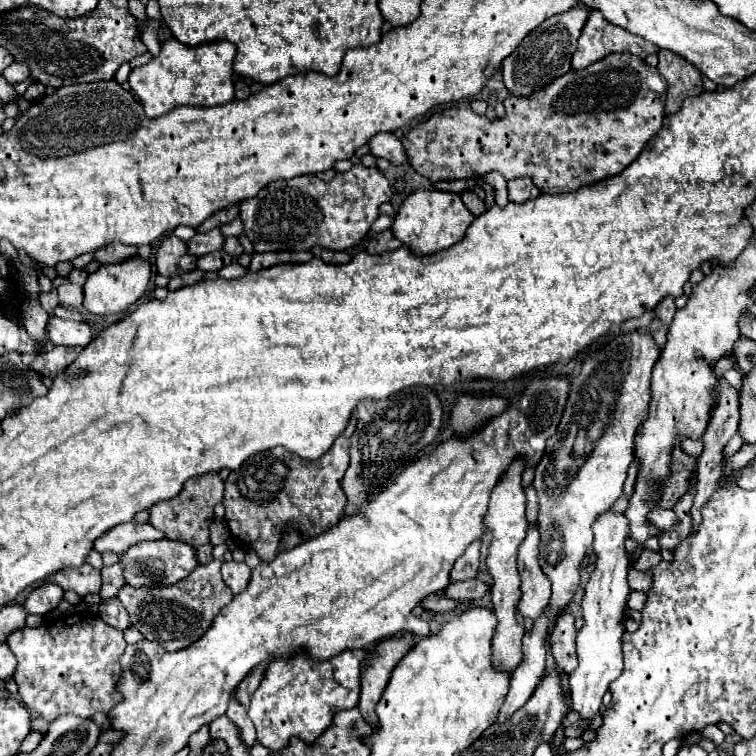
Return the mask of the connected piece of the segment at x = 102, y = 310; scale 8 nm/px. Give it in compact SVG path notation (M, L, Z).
M131 256L131 260L121 260L115 264L103 264L99 266L99 270L95 270L93 274L89 274L83 290L85 290L85 300L83 306L91 312L91 314L117 314L117 312L125 312L131 304L135 304L151 278L151 262L137 256Z

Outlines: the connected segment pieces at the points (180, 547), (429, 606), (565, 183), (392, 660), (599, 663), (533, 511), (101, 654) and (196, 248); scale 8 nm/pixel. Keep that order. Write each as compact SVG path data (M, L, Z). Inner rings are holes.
M163 538L163 540L139 542L139 544L131 546L125 552L125 556L119 558L119 562L123 564L125 584L129 584L133 588L163 588L163 586L171 586L171 584L187 578L197 566L197 556L195 556L195 548L191 548L189 544L181 544L175 540Z
M431 594L427 598L421 600L421 606L425 610L431 610L431 612L449 612L449 610L455 610L455 606L459 606L461 602L455 602L455 600L445 600L443 596L437 596L437 594Z
M611 54L603 60L583 68L569 70L559 76L555 84L543 88L543 92L533 92L531 96L507 96L503 100L505 116L489 120L471 110L465 100L461 104L449 106L419 126L411 128L403 138L403 148L409 158L409 166L429 178L439 180L463 180L463 166L467 178L481 178L497 170L505 180L527 176L533 184L547 194L575 192L581 186L599 182L607 176L623 172L645 148L645 144L659 132L663 122L665 98L661 92L653 92L647 84L651 66L633 54Z
M409 634L409 638L401 636L395 640L393 638L383 640L375 650L373 660L367 660L367 664L365 664L365 670L361 676L361 700L359 700L357 708L361 710L365 722L371 724L373 728L379 722L375 716L375 706L381 700L381 694L389 682L393 668L403 658L403 654L411 648L411 640L413 640L411 634Z
M603 512L593 524L593 550L597 554L595 570L585 586L583 598L583 628L577 634L577 658L579 666L569 676L571 686L571 708L583 716L581 722L565 728L567 738L581 738L581 734L589 728L591 718L601 708L601 698L607 692L609 684L623 672L623 652L621 652L621 636L625 632L623 614L627 610L627 596L631 588L627 586L629 558L625 550L625 540L629 538L629 520L623 512Z
M529 486L529 488L525 490L525 494L527 494L527 520L533 524L533 522L537 522L537 514L539 514L537 492L535 492L533 486Z
M65 614L65 616L61 616L61 618L53 620L53 622L45 622L45 624L37 626L37 628L27 628L25 626L25 628L19 628L19 630L11 632L11 636L7 636L7 644L11 646L11 652L17 658L17 668L15 668L15 676L13 678L15 678L17 686L19 686L19 696L21 696L23 704L29 710L35 710L47 722L59 718L61 714L69 714L69 712L75 714L75 716L79 716L79 718L91 718L95 712L109 712L115 704L119 704L119 692L115 692L115 684L119 682L119 672L121 672L119 658L121 658L121 654L123 654L123 650L125 650L127 644L125 644L123 632L117 630L117 628L113 628L113 626L109 626L109 624L105 624L99 616L93 616L93 614Z
M213 228L205 234L197 232L191 240L187 240L187 250L193 252L193 256L203 256L221 248L223 248L223 234L219 228Z

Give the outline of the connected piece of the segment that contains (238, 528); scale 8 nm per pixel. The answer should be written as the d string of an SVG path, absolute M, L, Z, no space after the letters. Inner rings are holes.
M353 414L345 432L325 452L317 464L291 456L285 448L271 448L247 458L239 470L233 470L225 480L225 520L233 538L241 546L253 548L265 562L277 556L285 524L293 524L303 538L313 538L333 528L343 512L347 498L339 486L349 466L349 438L355 432L357 416Z

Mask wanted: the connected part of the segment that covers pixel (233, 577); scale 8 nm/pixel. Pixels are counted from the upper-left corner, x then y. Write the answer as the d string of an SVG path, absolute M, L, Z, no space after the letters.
M235 560L223 562L221 564L221 576L223 576L223 582L231 588L231 592L233 594L239 594L249 584L251 568L245 562L235 562Z

